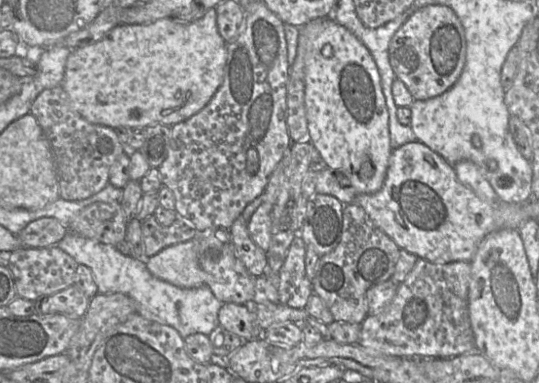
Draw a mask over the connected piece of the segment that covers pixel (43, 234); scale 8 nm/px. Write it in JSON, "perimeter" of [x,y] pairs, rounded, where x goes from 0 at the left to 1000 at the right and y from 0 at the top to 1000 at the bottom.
{"perimeter":[[[82,567],[56,580],[32,619],[41,645],[78,648],[106,640],[126,601],[106,572]]]}

